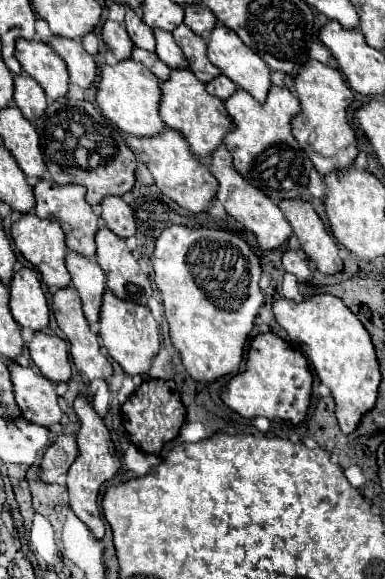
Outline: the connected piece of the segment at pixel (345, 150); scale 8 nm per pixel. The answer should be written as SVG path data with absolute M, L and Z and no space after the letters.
M310 59L302 67L294 83L302 105L302 113L292 121L292 133L296 141L306 151L312 165L322 177L346 169L358 157L356 135L348 123L348 113L346 113L354 101L354 91L346 85L338 69L328 67L316 59Z

